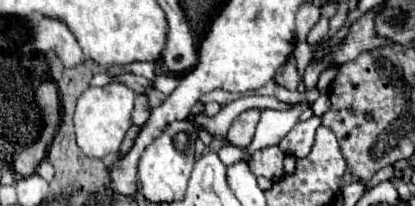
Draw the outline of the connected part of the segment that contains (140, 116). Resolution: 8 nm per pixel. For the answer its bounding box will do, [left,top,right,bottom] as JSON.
[120,95,150,153]

